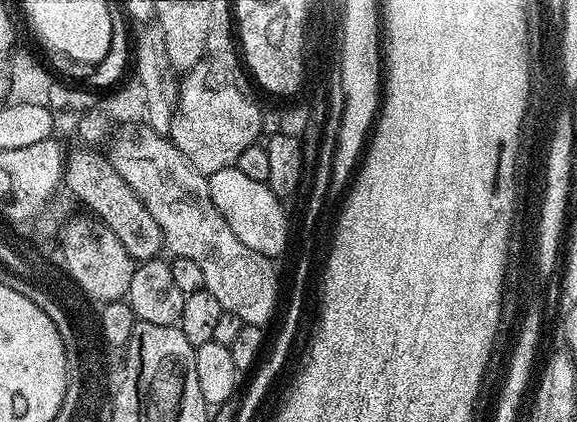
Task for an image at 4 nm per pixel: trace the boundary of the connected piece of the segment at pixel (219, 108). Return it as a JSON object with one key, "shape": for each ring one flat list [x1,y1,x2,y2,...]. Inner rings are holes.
{"shape":[[204,59,181,78,178,105,175,107,168,134,174,146,186,156,188,163,192,163,196,171,207,175,234,167,240,158,240,153,248,146,255,144,261,138,260,133,263,134,264,131,263,110,260,111,256,102,249,101,238,90,238,85,230,78,229,71,217,63,219,62,214,59]]}

